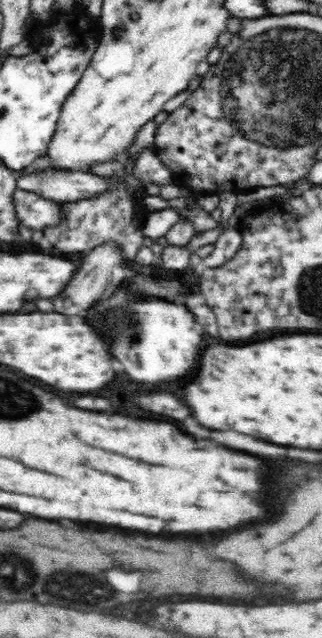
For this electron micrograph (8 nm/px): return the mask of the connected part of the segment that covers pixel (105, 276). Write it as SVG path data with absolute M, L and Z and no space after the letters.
M108 241L107 243L95 246L89 251L84 253L84 258L78 260L78 270L74 272L72 280L68 282L68 286L64 286L64 290L54 298L54 310L60 312L60 314L80 314L80 312L86 312L106 290L106 286L110 282L118 282L118 280L112 280L112 272L116 266L124 264L124 255L122 255L122 249L120 245L114 241Z

